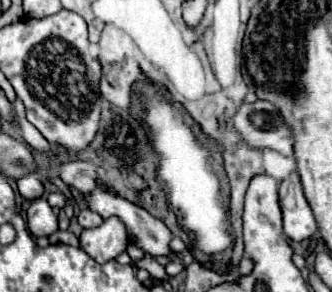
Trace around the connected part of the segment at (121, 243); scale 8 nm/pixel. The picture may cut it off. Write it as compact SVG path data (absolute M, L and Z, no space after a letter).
M111 216L101 226L83 230L79 242L79 248L85 250L95 262L105 264L123 254L129 244L135 244L135 238L125 230L125 224L117 216Z

